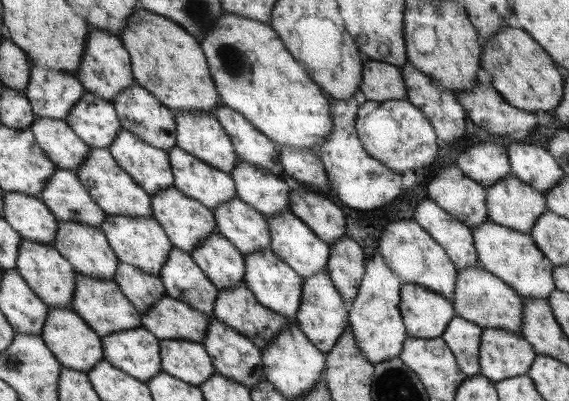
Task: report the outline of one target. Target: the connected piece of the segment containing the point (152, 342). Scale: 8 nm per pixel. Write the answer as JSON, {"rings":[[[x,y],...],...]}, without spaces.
{"rings":[[[145,328],[118,331],[100,340],[102,359],[141,383],[162,371],[158,339]]]}

